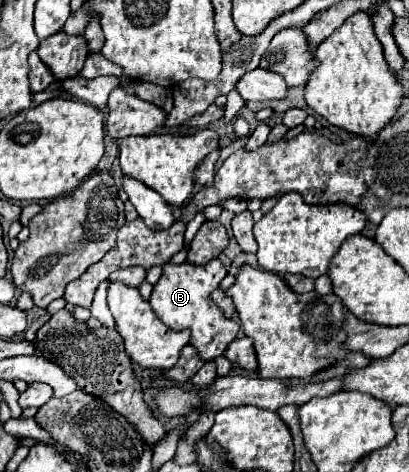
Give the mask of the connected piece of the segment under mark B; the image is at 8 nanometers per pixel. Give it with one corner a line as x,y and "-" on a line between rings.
211,259
205,265
193,265
187,261
181,265
165,263
163,275
153,285
153,293
149,299
153,311
157,313
157,317
161,317
165,325
169,325
175,331
181,331
181,329
191,331
191,345
195,345
195,349
205,361
211,361
217,355
223,355
227,345
235,339
239,331
239,323
223,317
221,309
209,297
211,291
219,287
225,275
227,271
219,259

